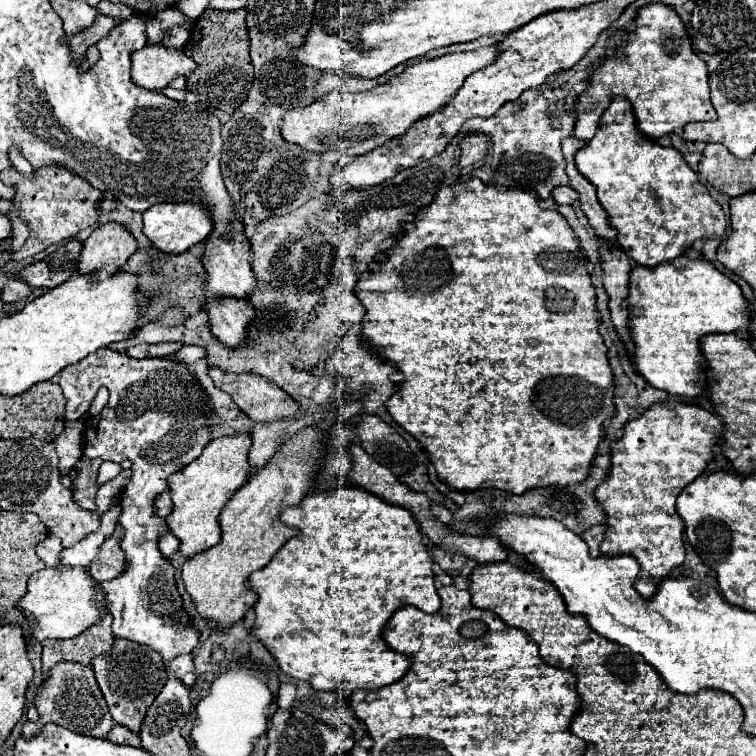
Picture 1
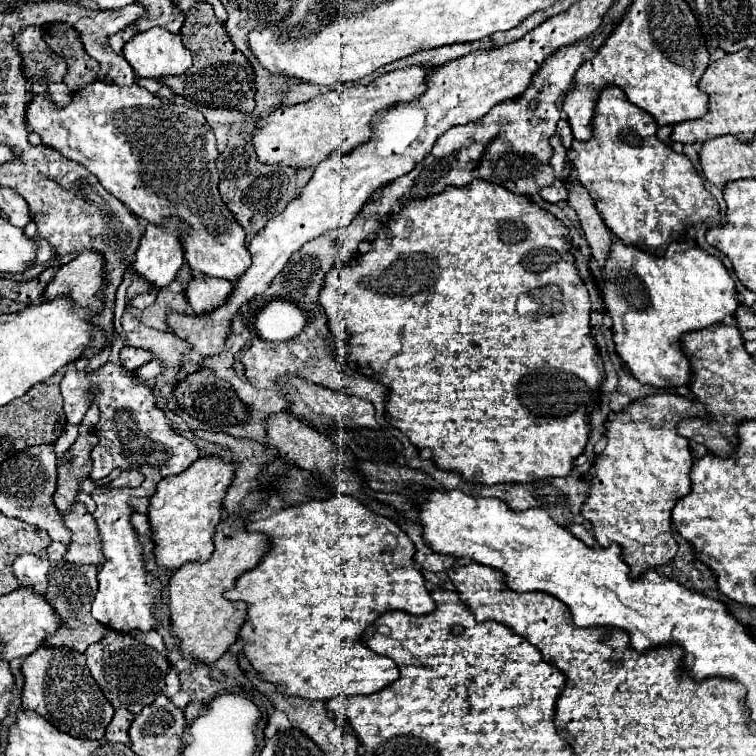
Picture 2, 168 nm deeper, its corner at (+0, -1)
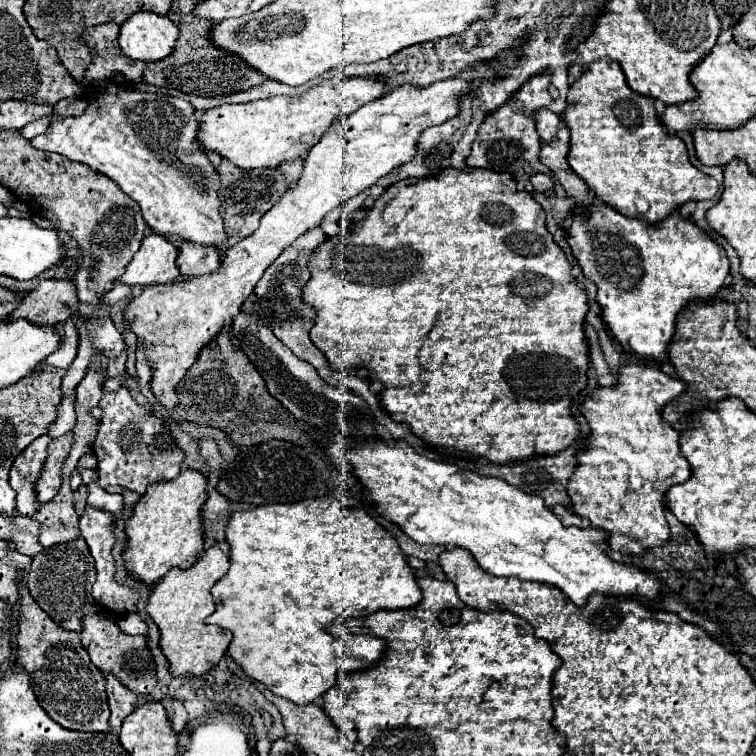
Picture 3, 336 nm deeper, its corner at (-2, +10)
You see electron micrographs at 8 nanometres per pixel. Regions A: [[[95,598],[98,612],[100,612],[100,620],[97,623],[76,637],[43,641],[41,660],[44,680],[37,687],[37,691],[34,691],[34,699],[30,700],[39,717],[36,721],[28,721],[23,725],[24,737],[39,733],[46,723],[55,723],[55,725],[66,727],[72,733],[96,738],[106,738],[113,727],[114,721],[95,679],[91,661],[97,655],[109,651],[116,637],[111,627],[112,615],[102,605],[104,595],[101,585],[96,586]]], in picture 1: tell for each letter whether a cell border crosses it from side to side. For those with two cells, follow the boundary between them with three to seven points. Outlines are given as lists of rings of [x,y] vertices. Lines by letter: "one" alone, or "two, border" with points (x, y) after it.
A: two, border (90, 664), (72, 660), (61, 661), (44, 677)

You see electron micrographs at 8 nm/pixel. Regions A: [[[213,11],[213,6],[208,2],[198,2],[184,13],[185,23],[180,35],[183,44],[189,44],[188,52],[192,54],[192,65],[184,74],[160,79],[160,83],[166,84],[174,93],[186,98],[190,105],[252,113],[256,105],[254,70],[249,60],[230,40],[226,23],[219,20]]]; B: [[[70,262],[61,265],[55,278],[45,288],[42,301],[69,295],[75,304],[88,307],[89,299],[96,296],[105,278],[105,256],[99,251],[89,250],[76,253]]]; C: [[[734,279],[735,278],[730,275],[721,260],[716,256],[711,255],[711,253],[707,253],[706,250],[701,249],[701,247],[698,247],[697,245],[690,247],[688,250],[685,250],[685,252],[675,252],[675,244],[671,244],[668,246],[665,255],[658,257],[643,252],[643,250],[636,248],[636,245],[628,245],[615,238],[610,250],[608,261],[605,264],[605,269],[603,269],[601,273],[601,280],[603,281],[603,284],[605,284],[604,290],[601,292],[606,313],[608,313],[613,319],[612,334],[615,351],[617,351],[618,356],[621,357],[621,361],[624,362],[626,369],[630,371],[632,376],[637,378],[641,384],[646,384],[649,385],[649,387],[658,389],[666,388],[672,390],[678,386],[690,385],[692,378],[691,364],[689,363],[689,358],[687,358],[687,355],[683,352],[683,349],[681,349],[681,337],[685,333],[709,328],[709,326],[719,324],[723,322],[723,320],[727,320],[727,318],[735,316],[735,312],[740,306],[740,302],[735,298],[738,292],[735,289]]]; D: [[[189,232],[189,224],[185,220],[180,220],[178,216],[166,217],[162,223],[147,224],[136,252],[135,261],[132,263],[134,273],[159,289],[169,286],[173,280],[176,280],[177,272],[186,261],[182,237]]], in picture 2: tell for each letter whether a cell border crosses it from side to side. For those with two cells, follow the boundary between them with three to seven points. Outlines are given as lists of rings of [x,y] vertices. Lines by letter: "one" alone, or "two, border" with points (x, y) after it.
A: one
B: one
C: one
D: one

